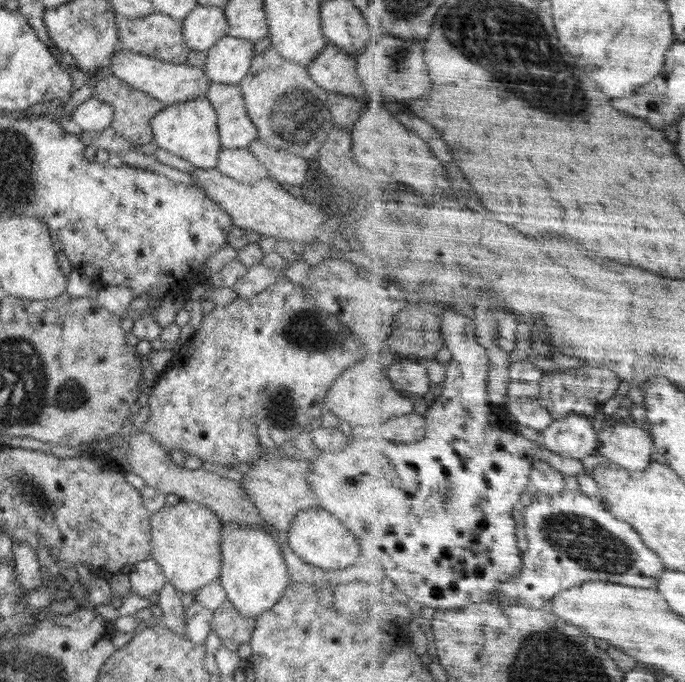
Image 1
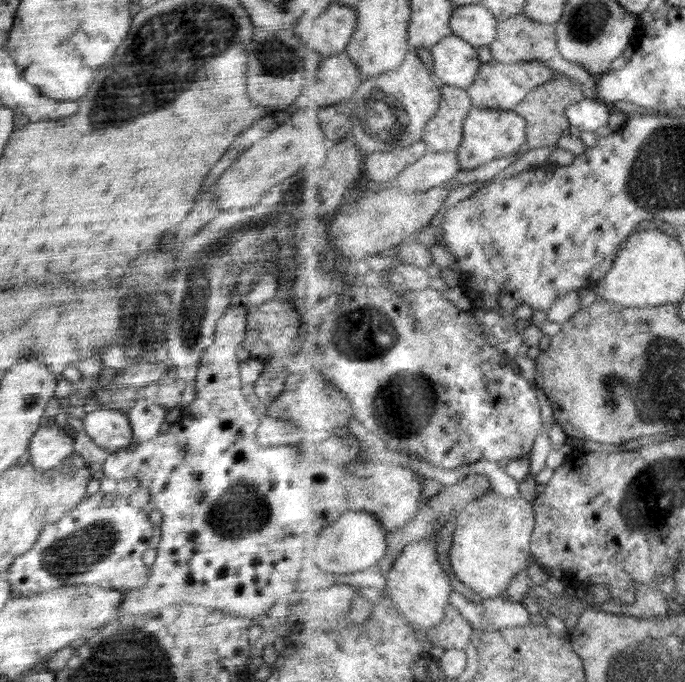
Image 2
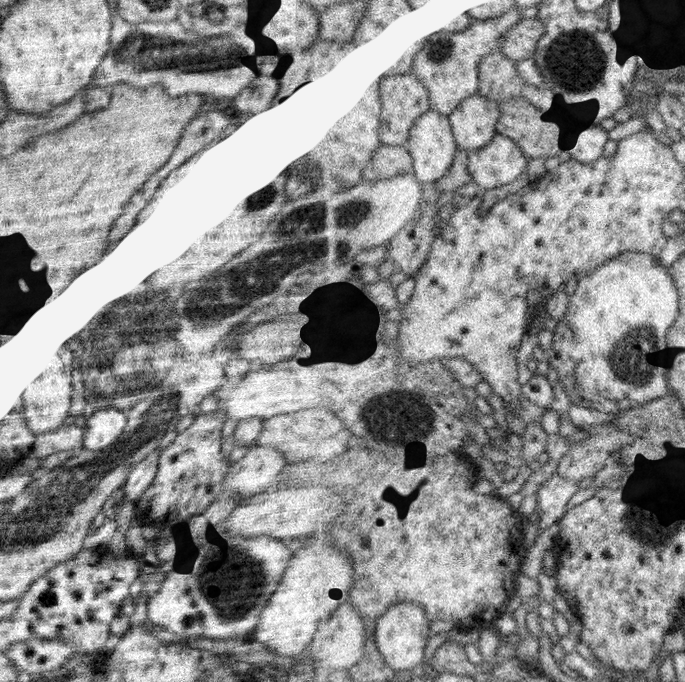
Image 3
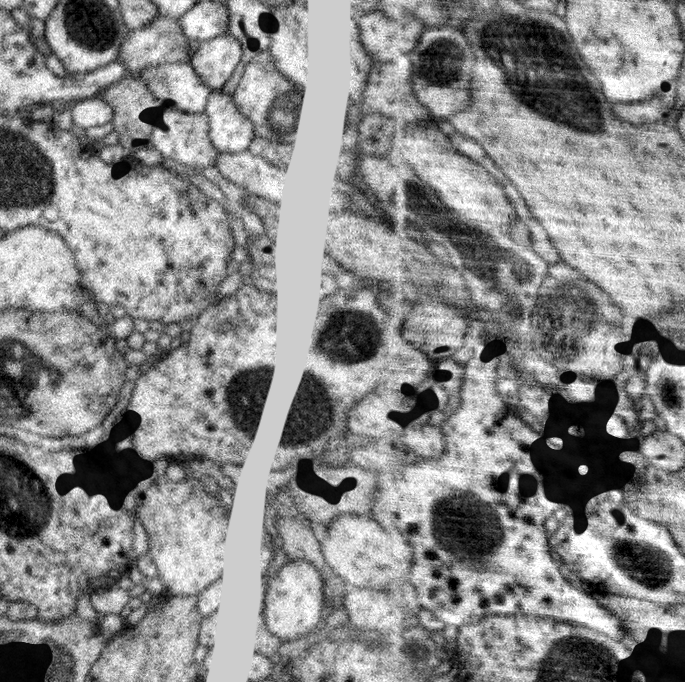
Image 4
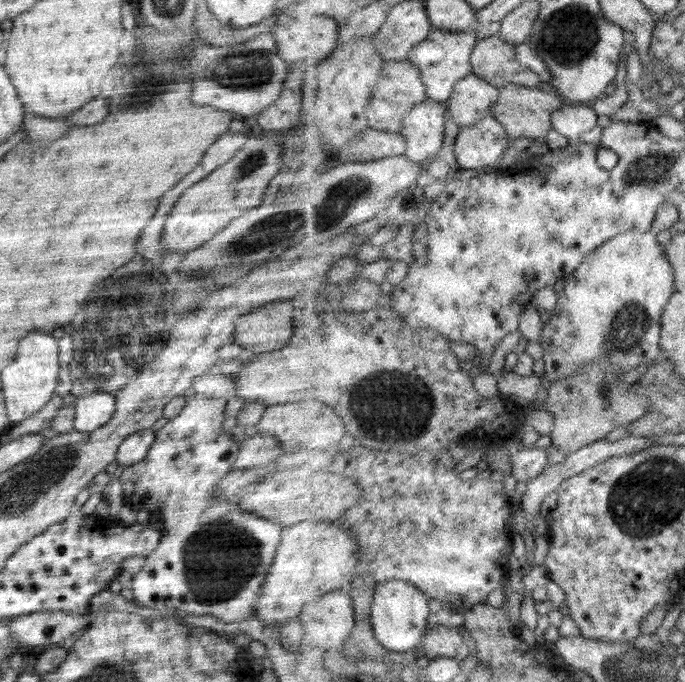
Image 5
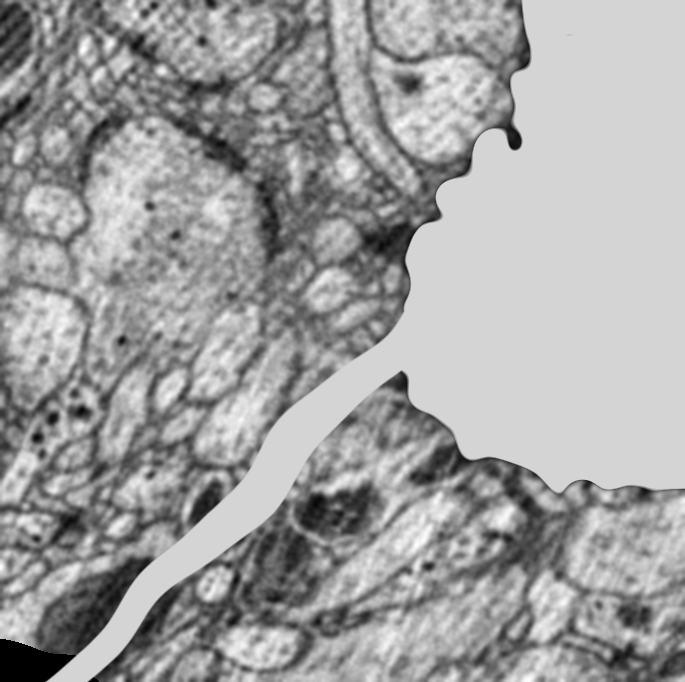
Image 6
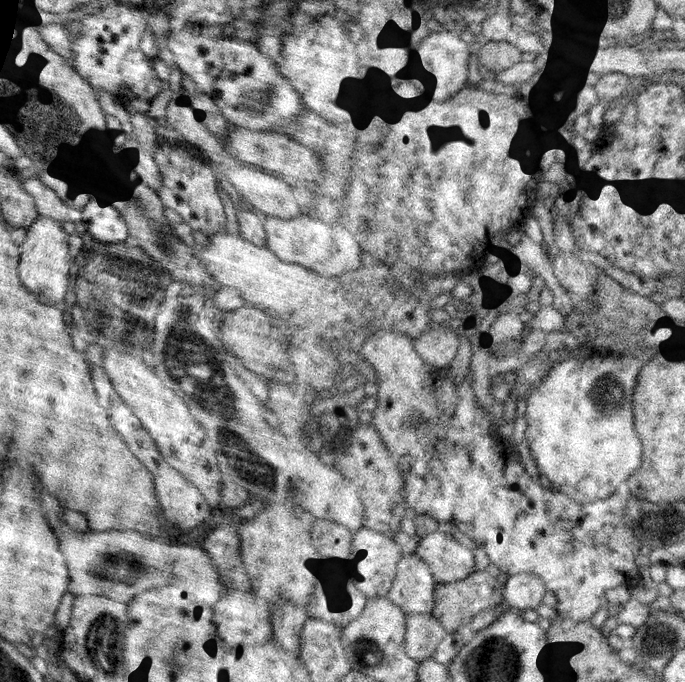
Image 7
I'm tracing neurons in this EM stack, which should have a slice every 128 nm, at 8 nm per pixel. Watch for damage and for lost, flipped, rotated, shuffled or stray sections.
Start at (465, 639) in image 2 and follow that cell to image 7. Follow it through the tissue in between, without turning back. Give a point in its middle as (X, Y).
(497, 56)

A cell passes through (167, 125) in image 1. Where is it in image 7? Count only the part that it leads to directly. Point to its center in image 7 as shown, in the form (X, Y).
(448, 560)

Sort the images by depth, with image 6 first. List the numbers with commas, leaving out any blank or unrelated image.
6, 7, 3, 5, 4, 2, 1

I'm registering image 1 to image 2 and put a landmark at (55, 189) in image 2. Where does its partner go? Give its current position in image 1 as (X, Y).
(629, 189)

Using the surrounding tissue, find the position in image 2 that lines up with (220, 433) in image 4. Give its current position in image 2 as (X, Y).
(450, 435)

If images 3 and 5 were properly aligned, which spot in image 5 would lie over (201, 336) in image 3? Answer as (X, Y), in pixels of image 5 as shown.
(188, 321)

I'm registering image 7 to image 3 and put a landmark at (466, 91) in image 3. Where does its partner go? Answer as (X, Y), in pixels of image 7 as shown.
(403, 620)

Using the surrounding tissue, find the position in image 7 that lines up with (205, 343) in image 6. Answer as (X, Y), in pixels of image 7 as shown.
(314, 222)

